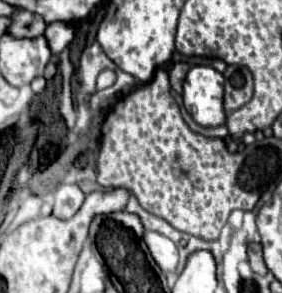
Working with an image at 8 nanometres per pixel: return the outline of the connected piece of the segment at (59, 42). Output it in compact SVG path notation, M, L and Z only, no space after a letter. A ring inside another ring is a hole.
M49 23L45 31L45 39L49 43L51 53L59 55L73 41L73 29L67 23Z

